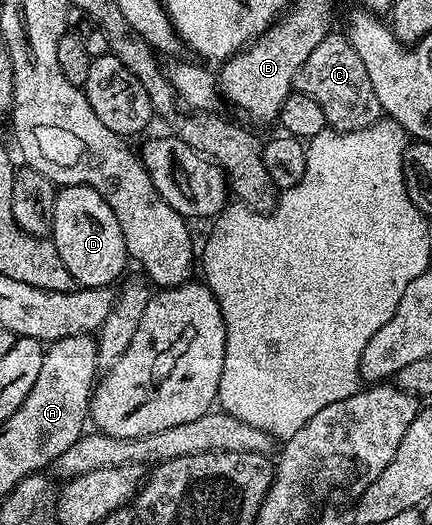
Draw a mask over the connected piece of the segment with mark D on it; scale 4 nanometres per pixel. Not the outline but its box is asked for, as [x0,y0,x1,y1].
[50,187,129,287]

